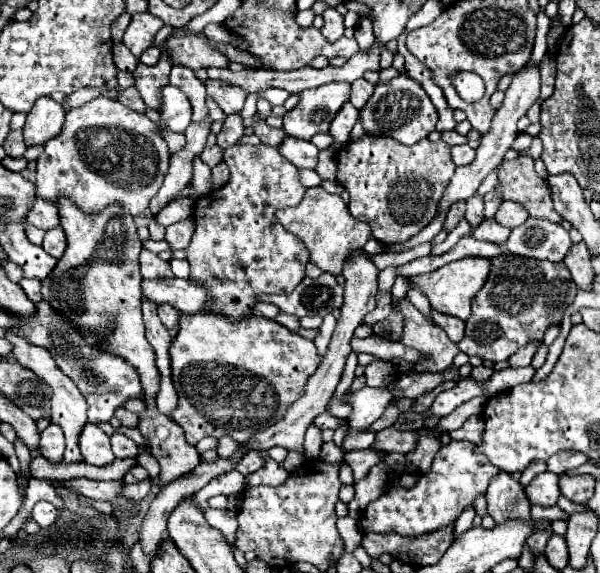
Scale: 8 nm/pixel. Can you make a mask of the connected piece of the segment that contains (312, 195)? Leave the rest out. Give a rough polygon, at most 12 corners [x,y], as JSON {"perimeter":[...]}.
{"perimeter":[[305,191],[279,223],[309,249],[309,263],[337,275],[371,227],[339,195]]}

